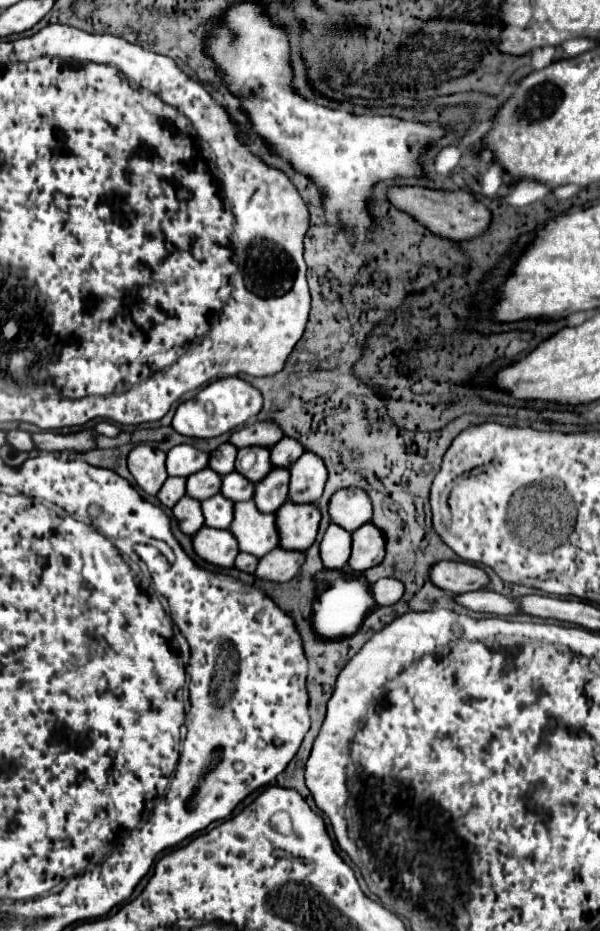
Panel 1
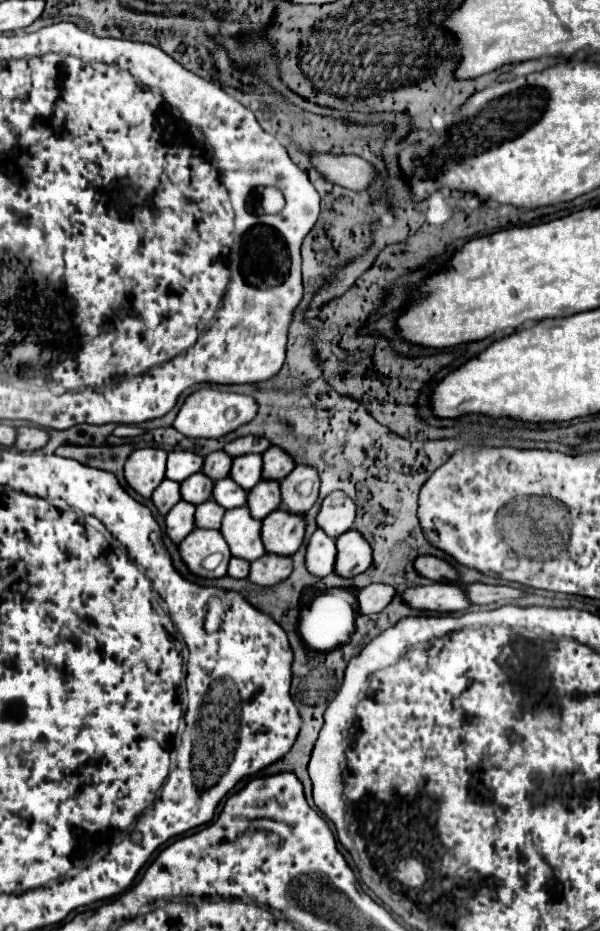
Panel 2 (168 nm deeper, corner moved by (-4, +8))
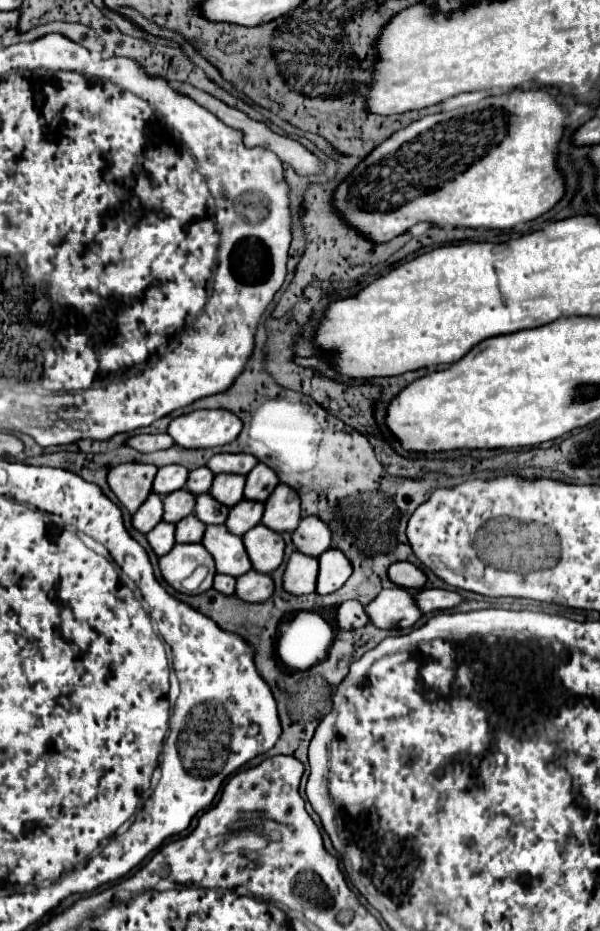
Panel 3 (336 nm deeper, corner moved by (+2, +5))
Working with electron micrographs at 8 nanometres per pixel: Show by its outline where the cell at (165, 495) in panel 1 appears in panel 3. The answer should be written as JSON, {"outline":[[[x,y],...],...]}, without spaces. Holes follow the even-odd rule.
{"outline":[[[151,493],[149,499],[131,517],[131,525],[141,533],[149,533],[161,521],[161,515],[163,515],[163,497]]]}

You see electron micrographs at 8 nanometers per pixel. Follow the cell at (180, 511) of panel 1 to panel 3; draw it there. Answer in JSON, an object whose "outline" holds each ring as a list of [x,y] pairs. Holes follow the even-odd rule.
{"outline":[[[159,523],[157,527],[153,527],[153,531],[147,533],[147,541],[149,541],[149,545],[151,545],[151,549],[153,549],[153,553],[157,557],[161,557],[169,549],[173,549],[173,545],[175,545],[173,531],[175,531],[175,525],[171,525],[171,523]]]}

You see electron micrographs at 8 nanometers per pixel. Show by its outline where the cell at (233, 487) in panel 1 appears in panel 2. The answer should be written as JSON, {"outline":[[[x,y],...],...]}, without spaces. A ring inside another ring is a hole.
{"outline":[[[227,476],[221,478],[219,482],[215,482],[213,488],[213,498],[217,504],[221,504],[223,508],[235,508],[235,506],[243,506],[247,502],[247,492],[243,492],[243,488],[239,488],[239,484]]]}

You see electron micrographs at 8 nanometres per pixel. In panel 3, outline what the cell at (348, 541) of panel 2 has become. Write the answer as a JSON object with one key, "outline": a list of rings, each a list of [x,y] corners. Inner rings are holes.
{"outline":[[[329,549],[319,557],[319,575],[317,589],[319,595],[329,595],[337,591],[351,575],[351,563],[337,549]]]}

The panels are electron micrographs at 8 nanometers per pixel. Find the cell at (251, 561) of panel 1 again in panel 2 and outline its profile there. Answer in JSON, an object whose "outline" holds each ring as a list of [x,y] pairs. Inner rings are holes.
{"outline":[[[233,556],[231,562],[229,562],[229,572],[227,574],[233,576],[233,578],[247,578],[249,576],[249,562]]]}

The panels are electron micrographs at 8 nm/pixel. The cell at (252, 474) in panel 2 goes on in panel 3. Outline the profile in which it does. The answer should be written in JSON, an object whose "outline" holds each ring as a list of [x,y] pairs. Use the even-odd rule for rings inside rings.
{"outline":[[[215,475],[209,495],[225,507],[233,507],[243,499],[243,475]]]}

